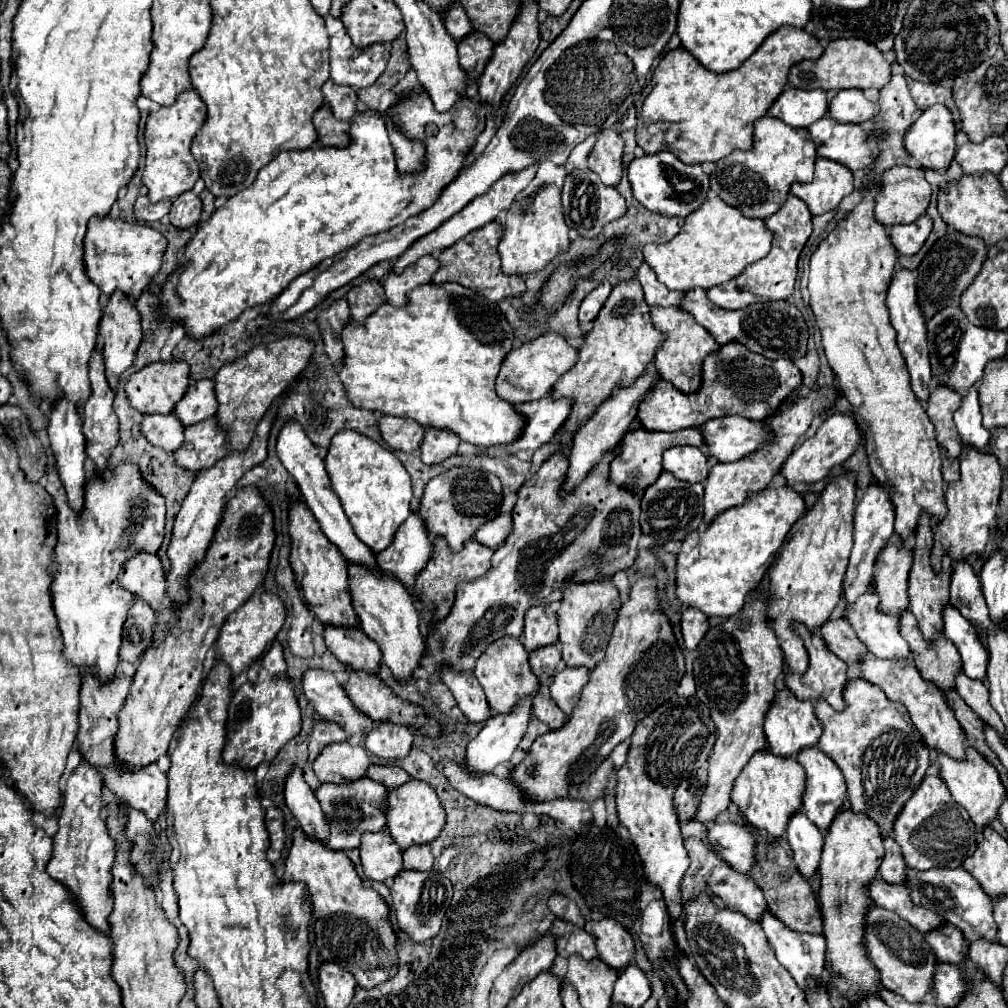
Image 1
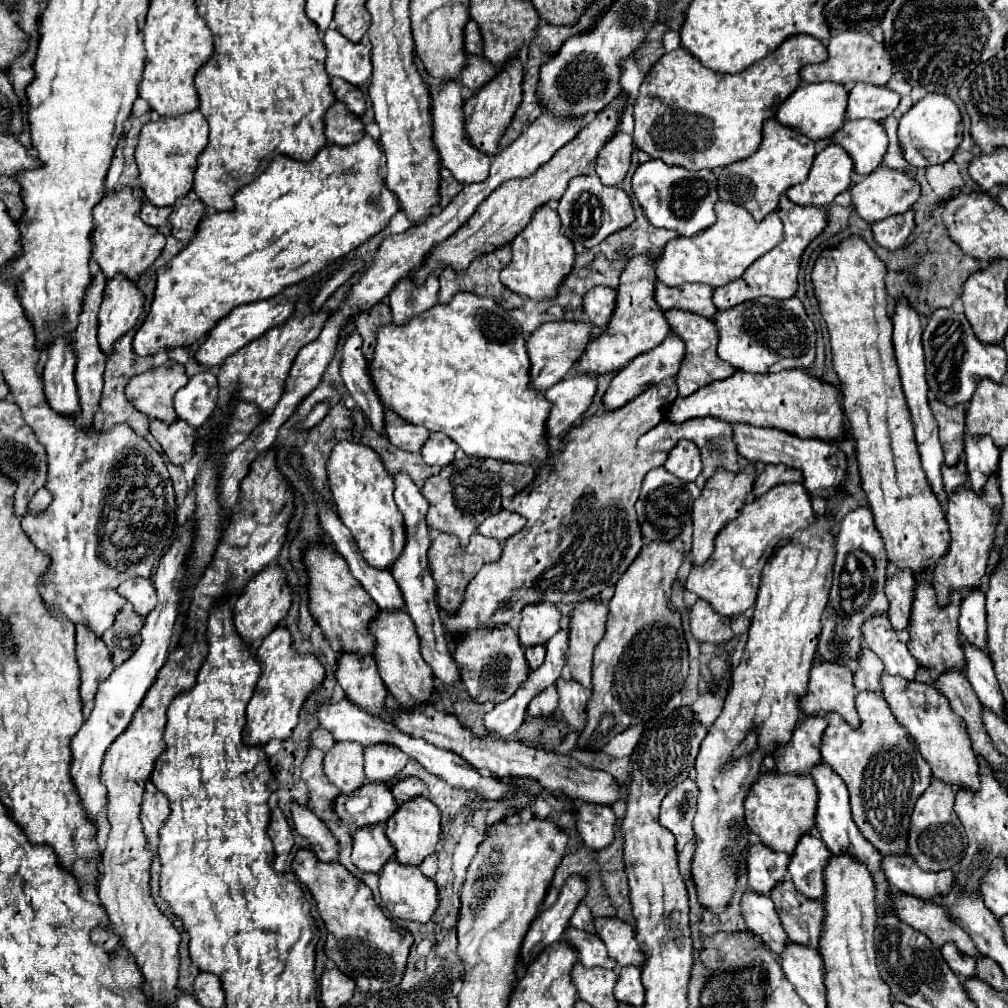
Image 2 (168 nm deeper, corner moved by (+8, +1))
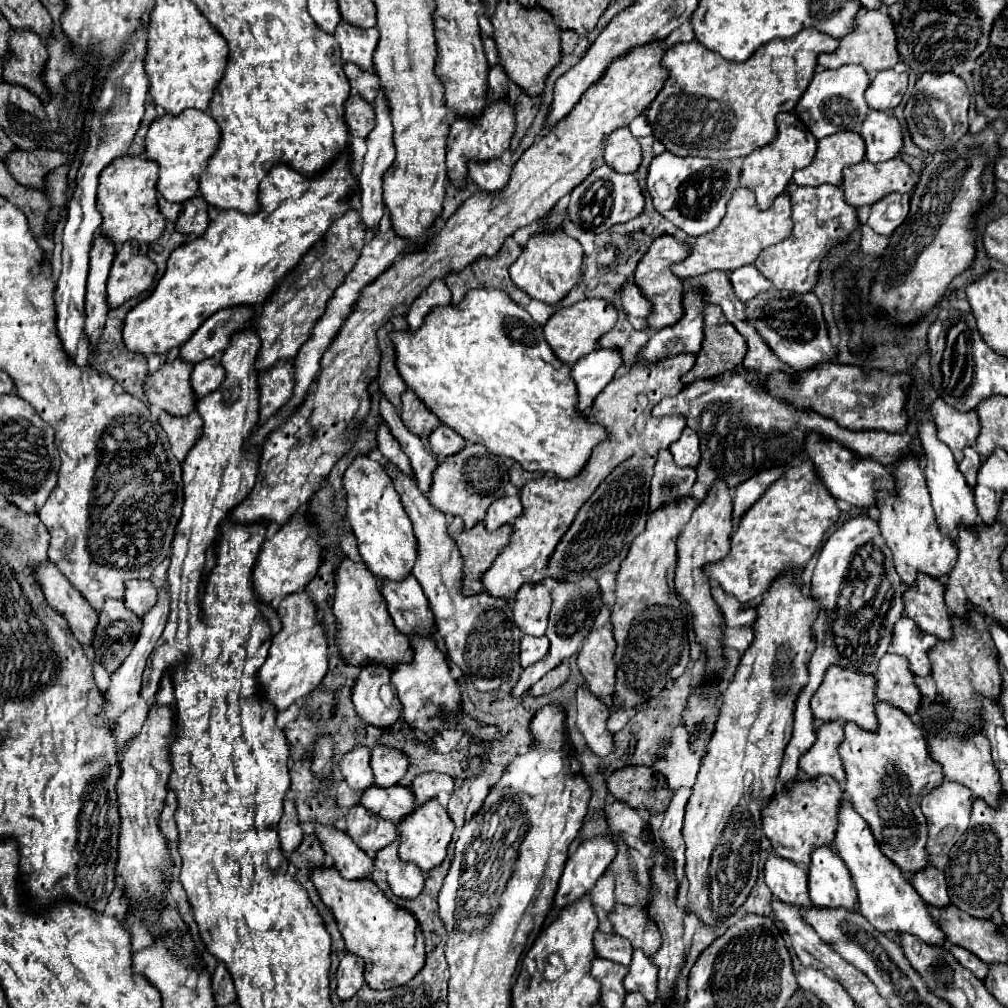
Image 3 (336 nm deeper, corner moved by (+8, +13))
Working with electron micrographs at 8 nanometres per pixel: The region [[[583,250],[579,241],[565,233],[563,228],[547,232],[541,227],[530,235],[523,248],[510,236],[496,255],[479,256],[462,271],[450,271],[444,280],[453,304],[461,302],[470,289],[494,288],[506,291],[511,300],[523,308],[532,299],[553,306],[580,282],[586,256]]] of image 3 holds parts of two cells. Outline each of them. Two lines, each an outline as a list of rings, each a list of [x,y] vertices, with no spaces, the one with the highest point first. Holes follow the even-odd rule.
[[[541,227],[530,235],[522,248],[521,255],[508,267],[511,282],[527,293],[531,299],[538,299],[553,306],[566,297],[580,282],[586,256],[583,250],[579,241],[565,233],[563,228],[547,232]]]
[[[510,236],[496,255],[479,256],[462,271],[450,271],[444,280],[451,292],[452,303],[461,302],[470,289],[494,288],[506,291],[514,303],[525,308],[532,299],[511,282],[508,274],[508,267],[521,252],[522,246]]]

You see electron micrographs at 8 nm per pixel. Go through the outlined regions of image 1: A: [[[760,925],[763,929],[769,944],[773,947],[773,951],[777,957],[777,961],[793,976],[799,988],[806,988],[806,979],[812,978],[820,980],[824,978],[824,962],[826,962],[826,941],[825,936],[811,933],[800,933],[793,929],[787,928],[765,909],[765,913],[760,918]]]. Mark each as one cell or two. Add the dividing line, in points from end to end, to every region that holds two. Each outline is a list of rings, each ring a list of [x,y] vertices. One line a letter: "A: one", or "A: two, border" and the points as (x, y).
A: one

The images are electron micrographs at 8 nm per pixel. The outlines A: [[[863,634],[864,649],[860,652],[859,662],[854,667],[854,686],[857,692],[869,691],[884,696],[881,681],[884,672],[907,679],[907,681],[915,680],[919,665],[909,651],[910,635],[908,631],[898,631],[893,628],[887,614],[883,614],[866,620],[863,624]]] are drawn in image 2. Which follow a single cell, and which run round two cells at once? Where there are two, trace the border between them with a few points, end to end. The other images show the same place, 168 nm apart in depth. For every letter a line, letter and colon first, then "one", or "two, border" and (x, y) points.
A: two, border (864, 646), (866, 645), (874, 652), (886, 671)

